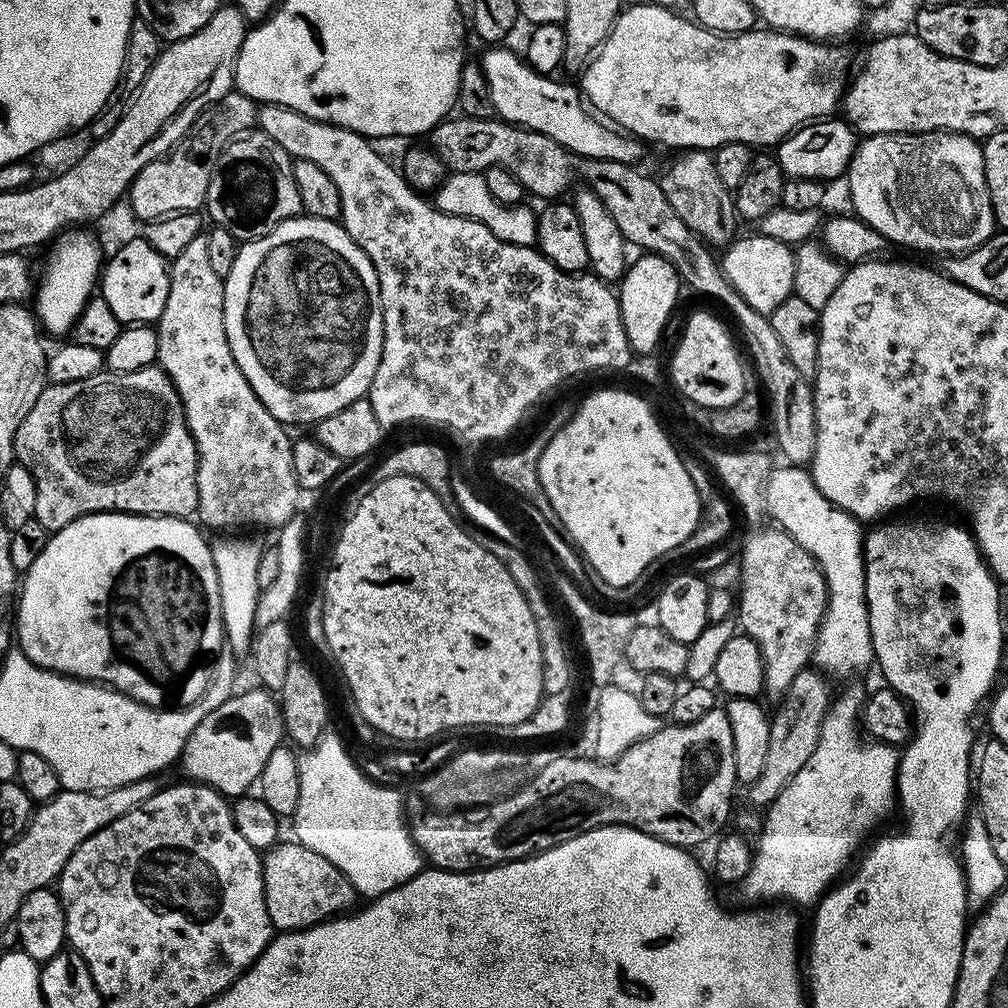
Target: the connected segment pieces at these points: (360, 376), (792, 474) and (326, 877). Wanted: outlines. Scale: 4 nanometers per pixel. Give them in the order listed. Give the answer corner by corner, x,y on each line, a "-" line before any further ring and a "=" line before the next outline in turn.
301,214
293,219
282,221
270,234
260,236
251,242
241,243
236,249
234,266
230,266
223,281
226,338
234,354
234,362
238,362
246,382
250,382
254,394
275,420
285,426
291,426
291,424
312,426
330,418
330,414
338,414
342,409
350,407
356,400
367,397
368,390
374,382
374,374
378,370
384,341
384,312
380,308
380,283
370,258
352,241
350,234
336,220
317,220
315,216
=
800,466
777,467
768,477
768,486
764,493
768,499
768,512
777,520
779,527
792,536
816,560
816,565
824,575
828,587
828,605
824,607
824,617
820,627
816,629
816,647
814,664
823,673
834,676
848,676
852,672
860,672
869,663
873,663
872,639
870,638
870,622
868,621
868,603
866,602
866,586
864,585
864,536
860,528
861,521
843,512
835,504
830,503
816,489
811,475
=
298,842
284,843
273,844
262,856
266,910
273,929
297,932
313,928
323,920
347,913
357,903
356,887
346,878
346,874
342,874
342,870
338,870
338,866
334,866
334,862
326,862
322,854
314,854
314,850

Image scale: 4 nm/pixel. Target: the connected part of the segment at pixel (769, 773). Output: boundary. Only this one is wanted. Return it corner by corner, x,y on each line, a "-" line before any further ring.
807,668
795,676
794,682
790,684
779,701
779,708
771,715
770,738
768,739
768,751
766,762
761,775
749,785
748,800
756,808
742,808
735,811
734,824
739,833
751,836
758,836
763,828
762,809
772,804
774,798
785,788
790,778
794,776
809,761
818,738
821,736
821,724
832,701
832,693
828,688
826,679
814,668

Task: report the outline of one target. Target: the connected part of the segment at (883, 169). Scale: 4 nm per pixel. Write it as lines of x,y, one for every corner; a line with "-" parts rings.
895,132
864,136
848,164
847,180
848,196
856,207
855,215
885,241
893,240
896,244
916,248
923,232
928,236
940,236
944,232
945,246
952,254
963,254
970,248
968,236
976,241
981,239
978,225
972,224
968,228
968,199
972,195
983,197
986,192
984,150
979,139
960,132

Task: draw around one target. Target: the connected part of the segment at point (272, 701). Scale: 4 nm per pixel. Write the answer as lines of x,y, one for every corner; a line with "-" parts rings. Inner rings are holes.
253,686
249,692
237,691
226,702
222,702
222,706
218,706
218,710
210,710
210,714
206,714
202,718
202,722
198,722
198,726
194,726
178,764
179,767
184,767
184,772
188,775
185,777
189,781
209,784
221,796
235,798
245,795
251,789
248,787
251,784
253,787
259,781
262,766
266,766
266,758
270,758
270,754
274,754
274,750
281,747
285,736
283,714
280,712
277,697
259,686

